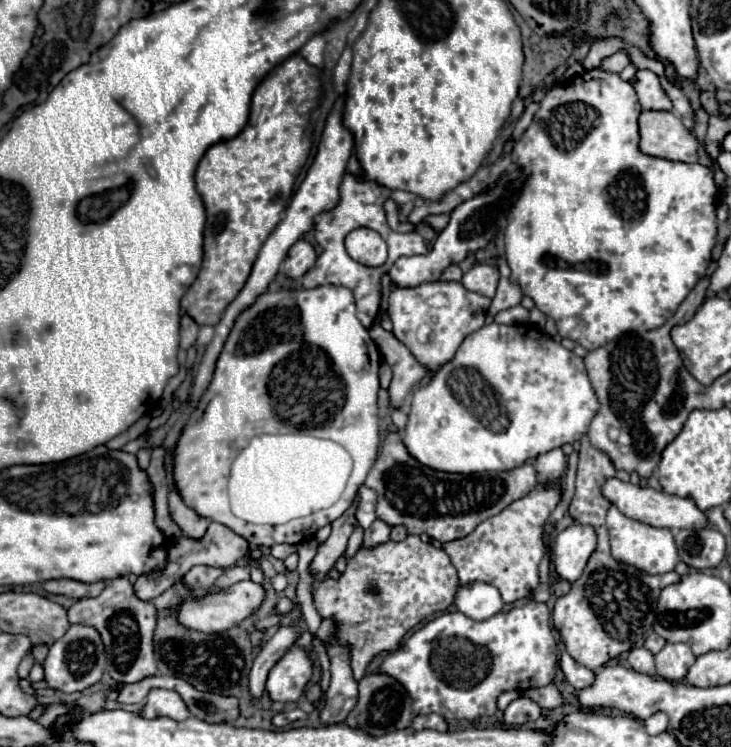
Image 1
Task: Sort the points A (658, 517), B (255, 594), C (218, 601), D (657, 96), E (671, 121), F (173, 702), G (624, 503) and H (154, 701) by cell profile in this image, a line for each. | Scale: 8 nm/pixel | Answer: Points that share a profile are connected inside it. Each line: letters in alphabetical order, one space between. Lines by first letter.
A G
B C
D
E
F H

